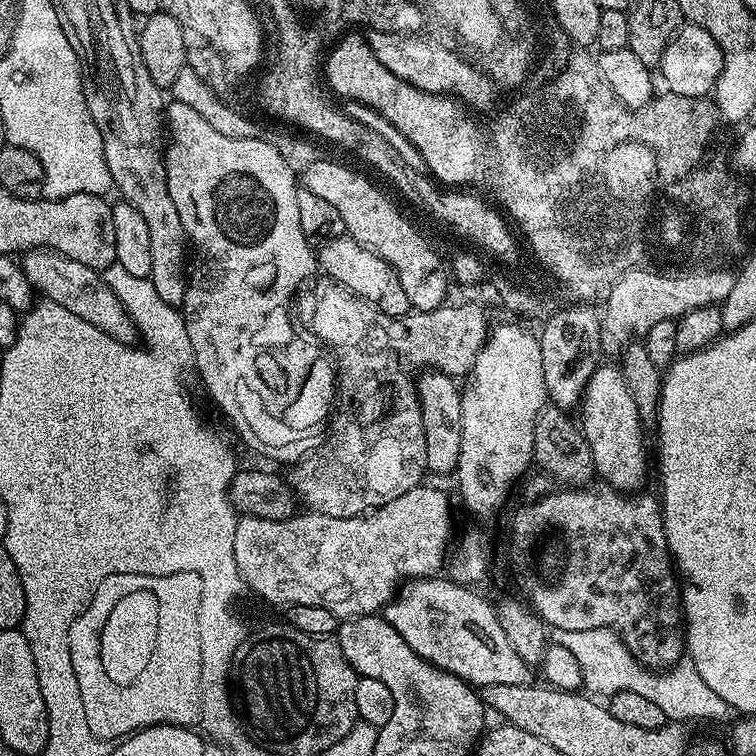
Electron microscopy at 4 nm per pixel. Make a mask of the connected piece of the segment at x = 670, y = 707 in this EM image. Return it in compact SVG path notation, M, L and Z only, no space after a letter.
M548 628L547 641L565 646L578 661L582 669L585 691L600 698L609 698L622 691L634 692L655 703L664 712L667 721L689 722L688 720L708 720L733 723L736 711L718 698L714 690L698 673L692 660L682 658L672 669L648 669L634 658L623 640L613 628L595 628L594 630L568 631L561 628Z

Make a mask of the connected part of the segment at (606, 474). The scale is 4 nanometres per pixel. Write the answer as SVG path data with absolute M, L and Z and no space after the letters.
M601 366L596 369L588 385L584 387L579 412L584 437L594 454L596 476L619 492L639 493L648 476L648 452L644 449L646 424L640 419L638 406L634 406L630 390L626 390L624 375L620 373L619 367Z

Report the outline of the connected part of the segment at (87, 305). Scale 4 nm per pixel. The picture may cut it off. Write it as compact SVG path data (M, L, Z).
M37 250L35 252L26 252L22 256L22 271L26 282L30 282L33 293L40 292L45 301L49 304L62 306L62 310L70 310L70 314L78 314L82 322L90 322L90 326L98 326L110 338L114 338L123 344L135 345L138 340L136 323L132 320L132 315L124 309L122 302L117 298L108 284L105 284L104 277L97 269L90 266L82 266L82 262L74 262L74 258L66 258L60 252L51 250Z

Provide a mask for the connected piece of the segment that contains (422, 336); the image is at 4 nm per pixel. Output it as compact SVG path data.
M461 303L453 308L445 306L429 312L408 310L401 315L405 315L401 320L389 319L388 335L395 351L410 363L424 364L420 366L433 372L443 372L453 378L467 377L488 339L490 323L484 317L485 309L481 305Z

